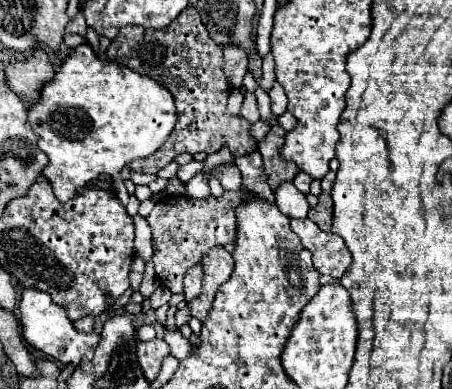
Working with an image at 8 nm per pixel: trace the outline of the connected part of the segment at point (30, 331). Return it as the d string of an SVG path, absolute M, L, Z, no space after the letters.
M24 289L22 291L22 299L20 299L20 323L22 323L22 335L24 339L38 351L50 355L54 361L60 361L64 365L72 363L78 365L82 361L82 357L94 349L98 345L100 335L96 333L78 333L72 327L72 321L66 317L66 311L58 305L52 303L50 295L38 291L38 289Z

